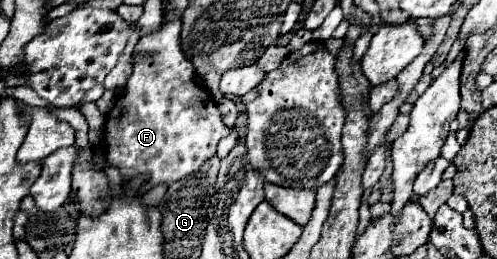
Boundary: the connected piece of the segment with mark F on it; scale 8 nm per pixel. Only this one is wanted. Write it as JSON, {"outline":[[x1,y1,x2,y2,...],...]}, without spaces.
{"outline":[[174,17,172,21,164,21,156,33,142,37,136,45,134,55,134,73,128,79,124,95,120,95,114,103,114,109,108,113,106,119,106,159,118,167,124,181,134,175,150,175,150,181,142,187,144,191,160,185,160,183,174,183,194,171,200,169,204,161,216,155,218,141,230,133,230,129,222,123,220,111,216,103,210,99,202,87,196,85,196,75,192,63,182,55,180,49,180,29,182,21]]}

